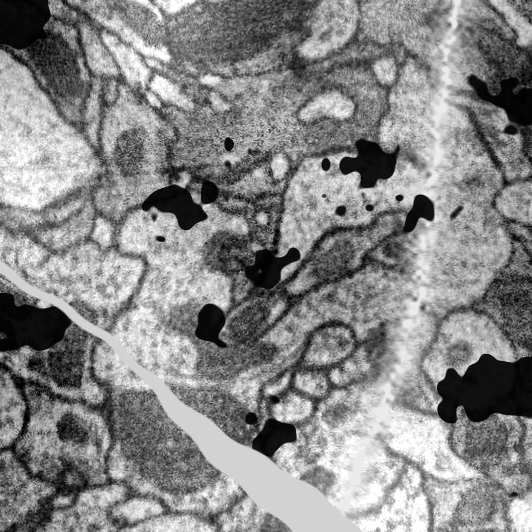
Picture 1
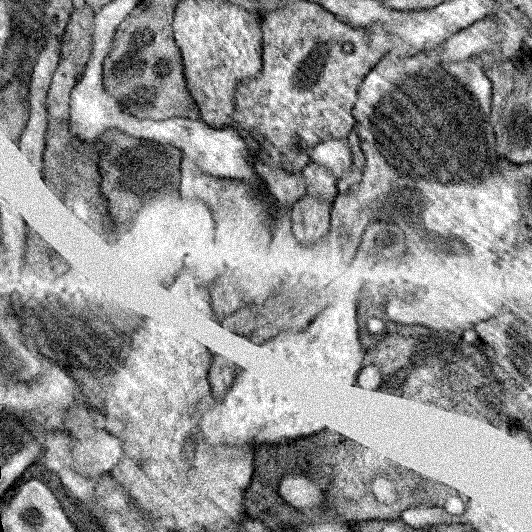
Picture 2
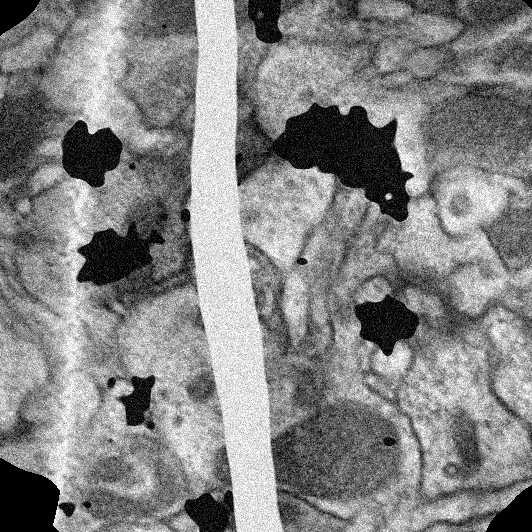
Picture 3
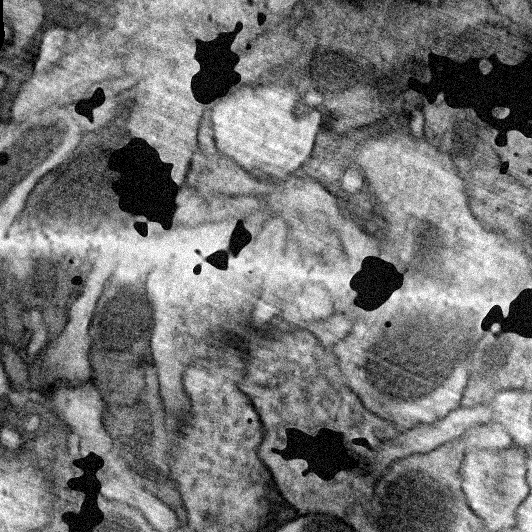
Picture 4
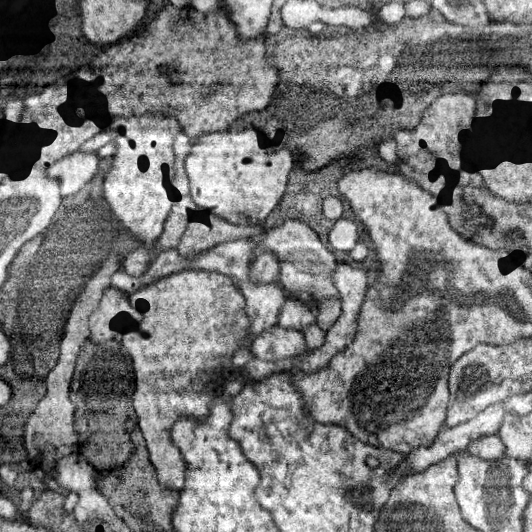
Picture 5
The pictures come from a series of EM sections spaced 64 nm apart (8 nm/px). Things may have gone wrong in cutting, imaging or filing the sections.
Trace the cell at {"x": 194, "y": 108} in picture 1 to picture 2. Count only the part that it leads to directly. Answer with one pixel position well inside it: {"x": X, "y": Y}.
{"x": 454, "y": 504}

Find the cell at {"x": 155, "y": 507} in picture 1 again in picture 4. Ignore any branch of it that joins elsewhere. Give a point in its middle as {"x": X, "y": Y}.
{"x": 515, "y": 410}

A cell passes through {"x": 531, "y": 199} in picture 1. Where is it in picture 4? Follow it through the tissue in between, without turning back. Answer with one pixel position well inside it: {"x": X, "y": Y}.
{"x": 114, "y": 88}

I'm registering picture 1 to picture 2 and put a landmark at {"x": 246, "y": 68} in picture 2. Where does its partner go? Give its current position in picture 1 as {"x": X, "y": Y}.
{"x": 363, "y": 520}

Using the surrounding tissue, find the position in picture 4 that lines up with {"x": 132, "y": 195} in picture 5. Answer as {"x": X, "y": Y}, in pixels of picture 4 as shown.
{"x": 157, "y": 138}

